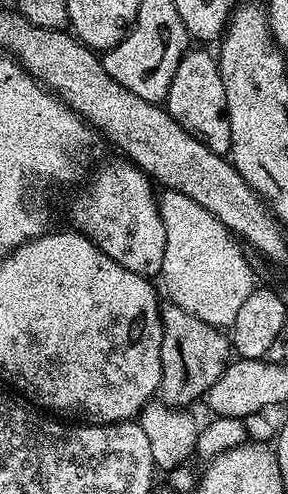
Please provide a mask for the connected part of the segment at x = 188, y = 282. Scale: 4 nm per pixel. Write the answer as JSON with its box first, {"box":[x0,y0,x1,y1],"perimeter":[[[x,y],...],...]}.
{"box":[160,189,256,327],"perimeter":[[[167,189],[161,194],[160,206],[164,227],[167,229],[167,247],[163,259],[162,273],[166,277],[166,289],[171,293],[173,304],[180,305],[184,311],[196,315],[204,323],[215,327],[233,326],[238,305],[248,299],[248,295],[256,288],[254,269],[248,258],[242,254],[243,246],[239,244],[233,233],[216,219],[200,203],[192,203],[188,195]]]}

